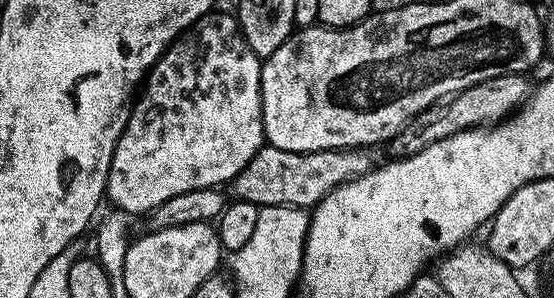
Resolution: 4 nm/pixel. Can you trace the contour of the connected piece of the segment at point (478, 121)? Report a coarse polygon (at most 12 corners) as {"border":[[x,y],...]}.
{"border":[[525,74],[491,76],[436,102],[391,139],[423,152],[455,132],[500,124],[529,101]]}

